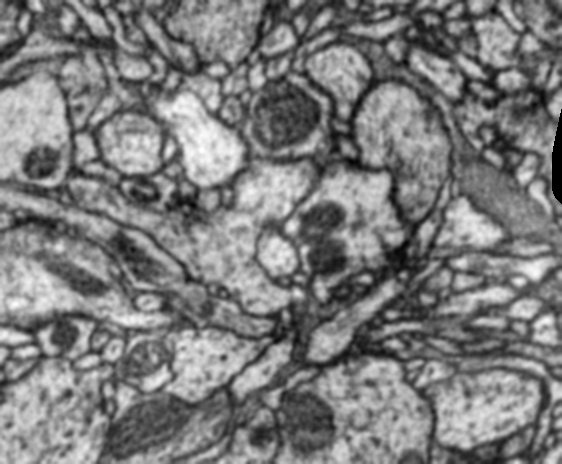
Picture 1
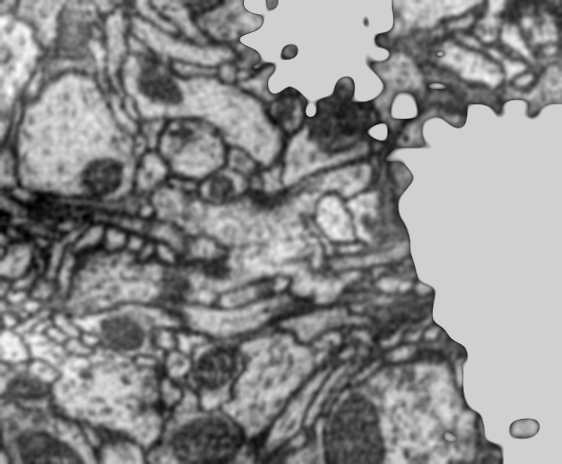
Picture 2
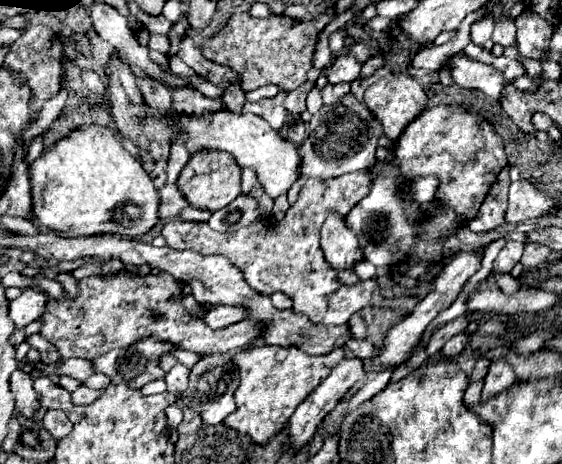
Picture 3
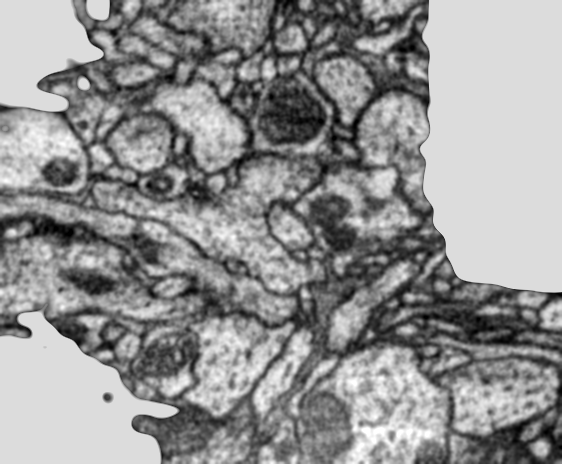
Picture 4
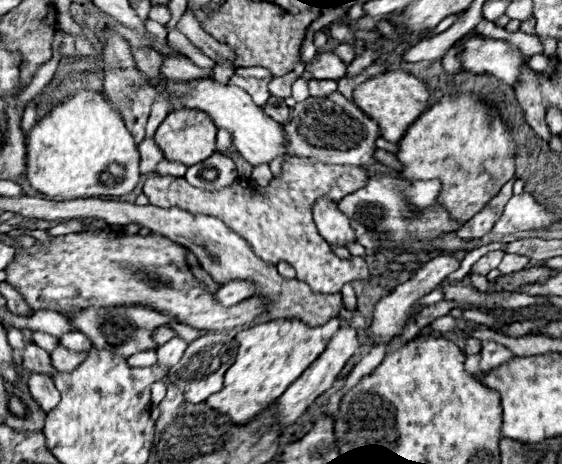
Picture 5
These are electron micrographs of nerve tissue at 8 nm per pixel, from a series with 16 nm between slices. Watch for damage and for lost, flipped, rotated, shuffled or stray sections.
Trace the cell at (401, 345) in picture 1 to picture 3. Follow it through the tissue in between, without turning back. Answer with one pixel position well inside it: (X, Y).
(452, 348)

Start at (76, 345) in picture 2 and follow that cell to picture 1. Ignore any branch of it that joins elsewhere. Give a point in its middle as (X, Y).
(13, 370)

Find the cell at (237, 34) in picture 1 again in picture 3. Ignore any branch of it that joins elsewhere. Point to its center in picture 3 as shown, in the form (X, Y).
(278, 51)

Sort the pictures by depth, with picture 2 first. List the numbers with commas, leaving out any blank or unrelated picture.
2, 3, 5, 4, 1

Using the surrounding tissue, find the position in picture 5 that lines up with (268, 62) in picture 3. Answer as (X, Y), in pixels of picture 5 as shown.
(259, 46)

